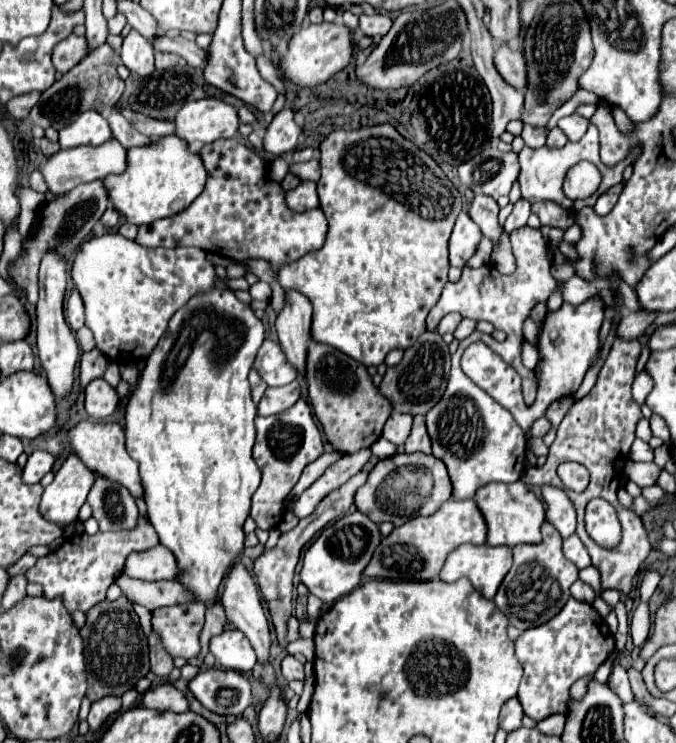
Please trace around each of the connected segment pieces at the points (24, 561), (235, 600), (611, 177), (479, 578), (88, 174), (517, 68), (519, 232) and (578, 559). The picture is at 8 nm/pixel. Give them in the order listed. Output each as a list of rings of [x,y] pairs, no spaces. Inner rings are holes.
[[[23,555],[12,567],[7,569],[8,575],[12,577],[20,573],[25,573],[27,570],[34,566],[36,561],[37,558],[33,555]]]
[[[236,559],[236,563],[232,563],[232,567],[228,571],[226,587],[224,587],[224,593],[222,593],[220,601],[224,605],[226,619],[230,623],[234,623],[250,639],[250,643],[252,643],[252,647],[258,655],[258,661],[268,663],[268,657],[270,657],[270,627],[268,627],[268,619],[266,619],[264,609],[262,609],[262,595],[260,595],[260,589],[256,585],[256,579],[242,565],[240,559]]]
[[[590,125],[588,131],[586,131],[586,135],[584,135],[580,141],[568,141],[568,143],[566,143],[564,147],[560,147],[560,149],[548,147],[548,145],[538,147],[538,149],[524,147],[524,149],[520,151],[522,173],[520,173],[518,183],[520,183],[520,189],[522,189],[522,197],[528,199],[530,203],[538,203],[538,201],[556,201],[556,203],[560,203],[562,207],[566,207],[568,211],[578,213],[582,207],[594,205],[600,193],[604,193],[606,189],[610,189],[614,183],[620,183],[623,179],[624,167],[632,165],[632,161],[634,161],[634,159],[628,157],[620,161],[618,165],[614,165],[614,167],[604,165],[604,163],[600,161],[600,157],[598,157],[598,129]],[[580,161],[590,161],[590,163],[594,163],[594,165],[600,169],[600,173],[602,173],[602,185],[600,185],[600,189],[598,189],[592,197],[582,199],[582,201],[572,201],[572,199],[568,199],[568,197],[564,195],[564,191],[562,191],[562,181],[564,181],[564,177],[566,177],[566,171],[568,171],[570,167],[574,167],[576,163],[580,163]]]
[[[460,545],[448,553],[440,579],[452,583],[460,577],[468,577],[476,591],[480,591],[486,599],[494,599],[510,567],[512,551],[506,545]]]
[[[110,139],[108,143],[100,147],[74,147],[74,149],[60,149],[50,159],[46,159],[38,171],[44,175],[44,181],[48,183],[48,189],[54,195],[62,195],[66,191],[72,191],[80,183],[104,179],[110,173],[120,173],[126,169],[126,149],[116,141]]]
[[[498,47],[498,53],[494,55],[494,63],[498,73],[516,89],[528,87],[528,71],[524,63],[522,53],[514,53],[508,47]]]
[[[528,225],[516,229],[510,233],[512,252],[516,259],[516,271],[512,275],[502,275],[494,265],[482,265],[478,269],[462,269],[462,277],[456,283],[448,283],[442,291],[440,301],[432,307],[428,315],[428,329],[436,331],[440,319],[452,311],[460,313],[462,317],[474,319],[474,321],[488,321],[494,325],[494,329],[504,331],[508,337],[504,343],[488,343],[488,347],[498,353],[510,367],[518,369],[518,375],[522,377],[524,397],[536,397],[536,377],[534,371],[528,371],[522,365],[520,351],[524,343],[522,325],[530,317],[530,311],[536,303],[546,301],[552,291],[556,291],[558,281],[552,277],[550,267],[552,261],[548,259],[548,243],[544,241],[540,229],[532,229]]]
[[[576,533],[570,535],[568,539],[564,539],[564,555],[580,569],[590,565],[590,555],[588,555],[584,543],[580,541],[580,537]]]

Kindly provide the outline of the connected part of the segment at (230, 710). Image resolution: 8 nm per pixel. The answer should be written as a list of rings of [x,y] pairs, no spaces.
[[[210,667],[196,675],[188,689],[212,713],[240,715],[252,701],[250,681],[230,669]]]

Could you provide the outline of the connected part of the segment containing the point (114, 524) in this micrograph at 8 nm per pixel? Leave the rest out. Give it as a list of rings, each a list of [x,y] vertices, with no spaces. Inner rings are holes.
[[[96,475],[96,483],[88,495],[94,519],[100,531],[124,531],[136,527],[138,507],[132,495],[114,481]]]

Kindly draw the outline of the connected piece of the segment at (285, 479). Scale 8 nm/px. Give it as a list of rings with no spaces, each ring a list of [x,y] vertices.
[[[304,399],[292,405],[288,411],[270,417],[256,419],[256,445],[254,445],[254,461],[262,471],[262,483],[252,497],[250,517],[256,521],[258,529],[278,527],[282,521],[286,499],[292,487],[298,483],[304,467],[316,461],[324,453],[322,435],[312,419],[312,411]]]

